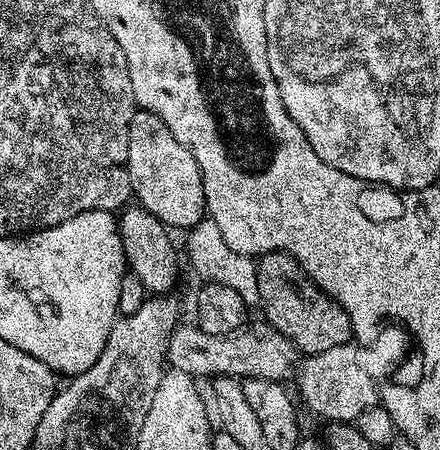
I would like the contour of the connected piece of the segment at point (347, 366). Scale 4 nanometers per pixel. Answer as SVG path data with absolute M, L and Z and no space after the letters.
M331 348L326 352L307 355L303 361L294 370L296 386L300 389L299 401L304 401L318 417L328 418L329 423L352 424L358 416L362 416L362 412L366 412L366 408L377 405L378 382L368 382L368 374L364 374L364 366L356 366L352 350Z

